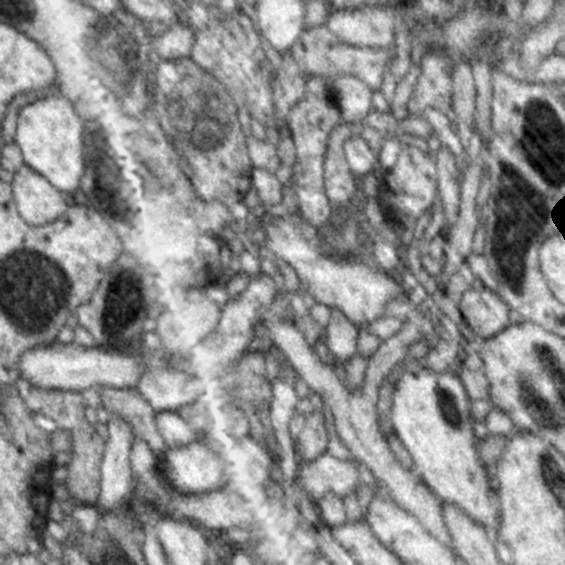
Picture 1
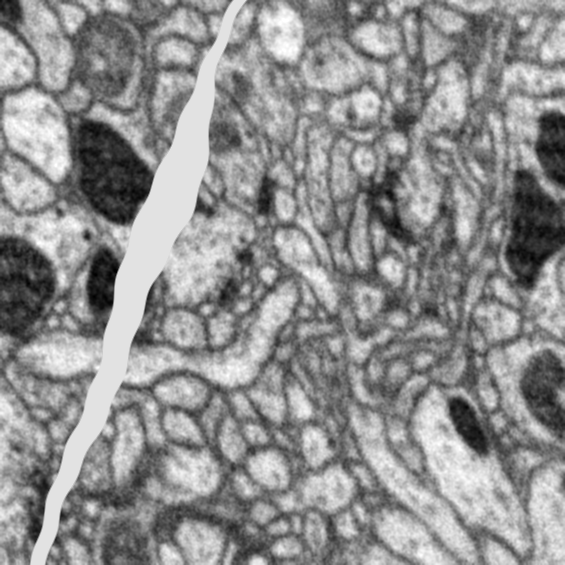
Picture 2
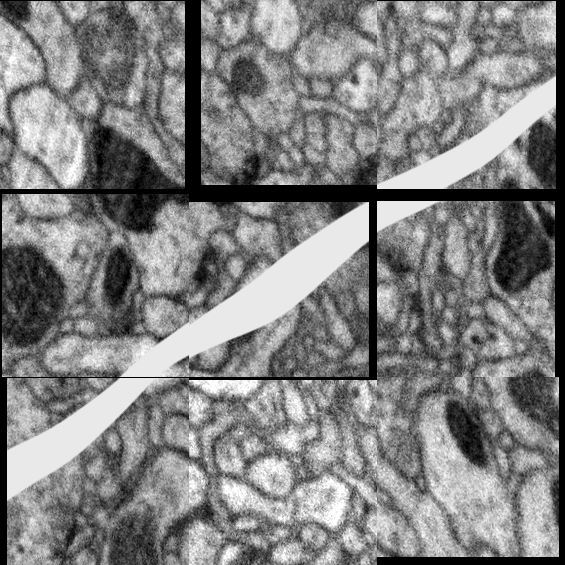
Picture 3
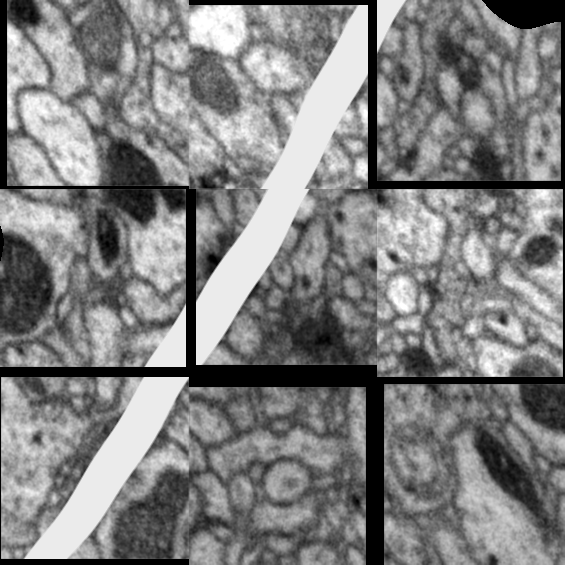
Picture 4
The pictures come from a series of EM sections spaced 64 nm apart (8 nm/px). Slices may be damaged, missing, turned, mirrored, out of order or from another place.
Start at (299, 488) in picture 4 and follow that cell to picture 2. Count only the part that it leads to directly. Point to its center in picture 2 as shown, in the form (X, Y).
(268, 467)

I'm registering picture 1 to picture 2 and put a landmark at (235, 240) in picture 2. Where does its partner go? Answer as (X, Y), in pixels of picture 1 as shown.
(211, 225)

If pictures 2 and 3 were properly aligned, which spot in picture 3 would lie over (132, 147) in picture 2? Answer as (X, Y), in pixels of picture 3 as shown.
(139, 145)

